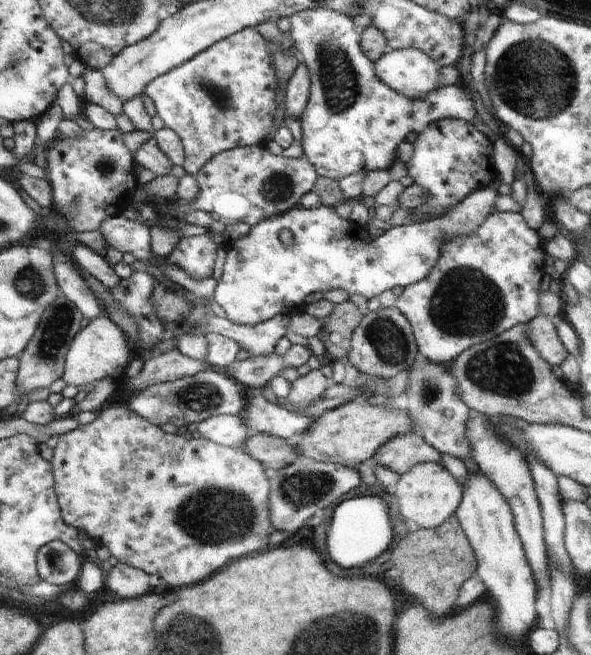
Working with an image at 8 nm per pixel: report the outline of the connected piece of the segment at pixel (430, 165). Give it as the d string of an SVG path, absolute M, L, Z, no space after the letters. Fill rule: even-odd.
M442 119L426 127L412 141L414 152L405 164L414 183L418 183L428 195L427 201L414 210L415 220L424 215L433 215L446 207L456 205L468 198L473 190L482 189L498 178L498 170L492 158L490 139L474 124L462 119ZM486 140L486 144L476 142Z

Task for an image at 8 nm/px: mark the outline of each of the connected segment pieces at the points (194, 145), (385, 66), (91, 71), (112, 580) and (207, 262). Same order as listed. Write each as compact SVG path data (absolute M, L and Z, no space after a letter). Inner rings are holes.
M246 27L214 43L180 67L165 72L154 79L145 94L152 99L156 112L182 141L185 152L183 169L188 175L196 176L197 172L210 162L213 156L236 148L236 146L260 145L264 138L274 132L274 116L278 108L278 80L273 53L268 42L255 27Z
M414 47L391 49L374 62L377 76L396 92L411 99L424 99L436 91L441 69L425 52Z
M85 65L81 74L84 86L87 88L87 100L98 103L106 109L112 116L117 117L124 112L121 98L109 87L105 74L101 69Z
M120 562L113 566L105 578L108 590L122 599L146 594L151 588L149 576L143 570Z
M206 235L184 237L177 242L178 248L172 251L168 260L177 264L193 279L203 279L212 274L216 246Z

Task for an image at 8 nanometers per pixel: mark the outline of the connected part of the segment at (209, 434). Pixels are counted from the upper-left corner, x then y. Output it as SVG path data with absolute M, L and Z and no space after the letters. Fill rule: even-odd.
M216 415L198 423L197 436L217 445L242 448L248 439L248 433L242 424L240 415Z

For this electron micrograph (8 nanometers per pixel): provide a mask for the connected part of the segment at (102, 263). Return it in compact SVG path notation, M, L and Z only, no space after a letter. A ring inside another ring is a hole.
M78 242L70 255L82 272L98 279L107 289L112 291L119 285L121 279L114 273L113 265L105 260L103 252L96 252Z

